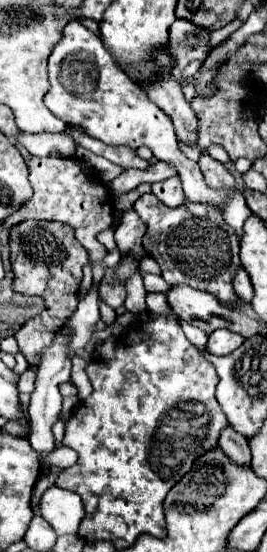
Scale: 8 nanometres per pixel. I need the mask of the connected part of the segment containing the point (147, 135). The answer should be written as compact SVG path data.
M73 20L65 26L61 42L57 42L49 56L49 84L51 88L45 94L45 106L53 116L61 118L73 128L79 128L89 138L101 140L109 146L129 146L131 150L137 150L145 144L153 152L155 160L173 164L177 168L189 202L205 202L217 206L223 212L225 222L241 236L243 222L251 214L243 194L207 188L197 162L189 160L181 152L171 118L161 108L157 108L151 98L147 98L141 86L137 86L137 82L133 82L127 72L123 72L113 62L113 56L109 50L105 50L101 38L91 30L85 30L79 20Z

